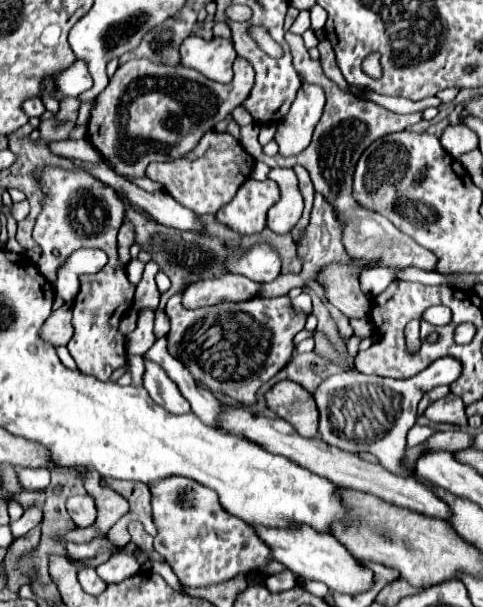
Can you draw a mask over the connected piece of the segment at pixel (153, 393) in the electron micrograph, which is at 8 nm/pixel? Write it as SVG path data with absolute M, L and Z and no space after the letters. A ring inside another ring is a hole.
M146 362L144 372L144 388L150 394L150 398L166 408L172 414L188 414L190 402L180 394L178 386L168 378L168 374L156 366L154 362Z

